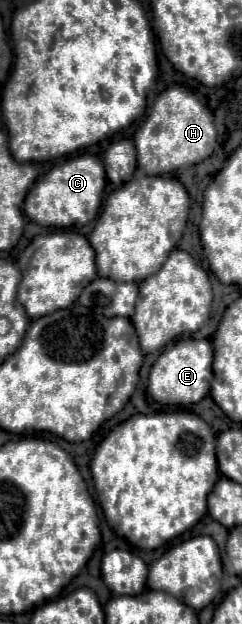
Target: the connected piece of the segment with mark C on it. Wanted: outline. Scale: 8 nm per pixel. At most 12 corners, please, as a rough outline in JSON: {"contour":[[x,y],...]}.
{"contour":[[76,156],[24,200],[40,226],[96,218],[106,186],[98,158]]}

